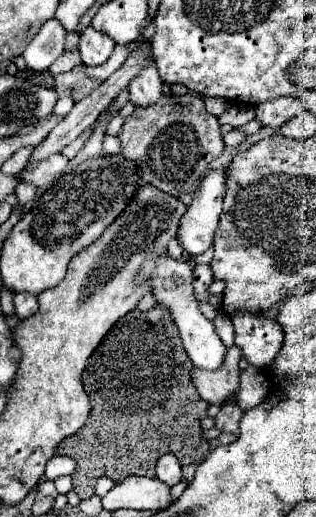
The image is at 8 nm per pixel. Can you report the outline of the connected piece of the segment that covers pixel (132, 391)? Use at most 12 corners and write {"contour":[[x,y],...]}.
{"contour":[[162,305],[92,353],[92,411],[58,445],[96,479],[206,459],[192,363]]}

